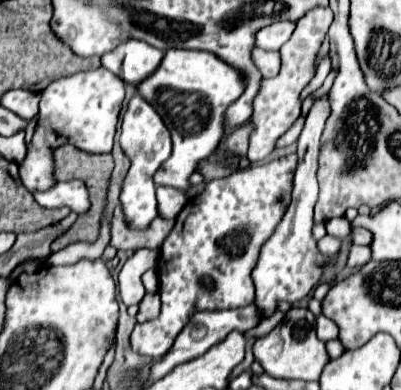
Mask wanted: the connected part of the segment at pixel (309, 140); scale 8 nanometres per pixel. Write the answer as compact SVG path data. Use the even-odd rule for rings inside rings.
M319 97L309 115L307 115L307 123L305 129L297 141L297 157L299 157L299 165L295 171L295 179L293 179L293 201L285 213L285 217L281 219L279 227L275 229L275 235L271 235L271 239L267 239L267 243L263 243L261 247L261 255L259 255L259 263L253 271L253 283L257 289L255 301L257 307L263 311L265 317L275 313L277 301L299 301L305 295L309 295L315 285L321 279L323 273L323 265L325 265L325 257L319 253L317 249L317 241L311 235L313 229L313 219L311 219L311 211L317 199L317 181L315 181L315 169L317 169L317 157L319 157L319 137L323 133L323 123L327 121L329 115L329 105L323 103L323 97Z

